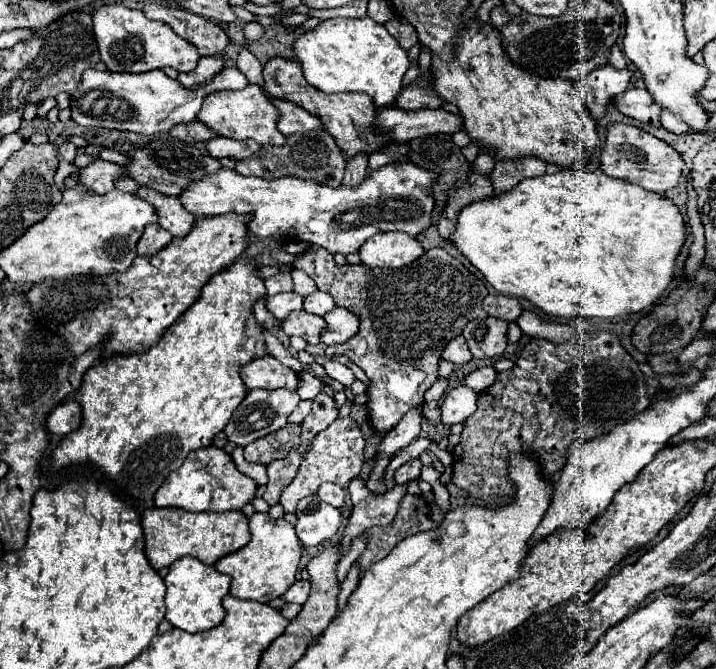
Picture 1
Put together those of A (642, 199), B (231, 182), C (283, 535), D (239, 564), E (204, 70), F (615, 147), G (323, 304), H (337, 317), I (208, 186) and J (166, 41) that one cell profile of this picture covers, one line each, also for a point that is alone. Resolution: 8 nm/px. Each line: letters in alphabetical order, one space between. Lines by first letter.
A
B I
C D
E
F
G
H
J

